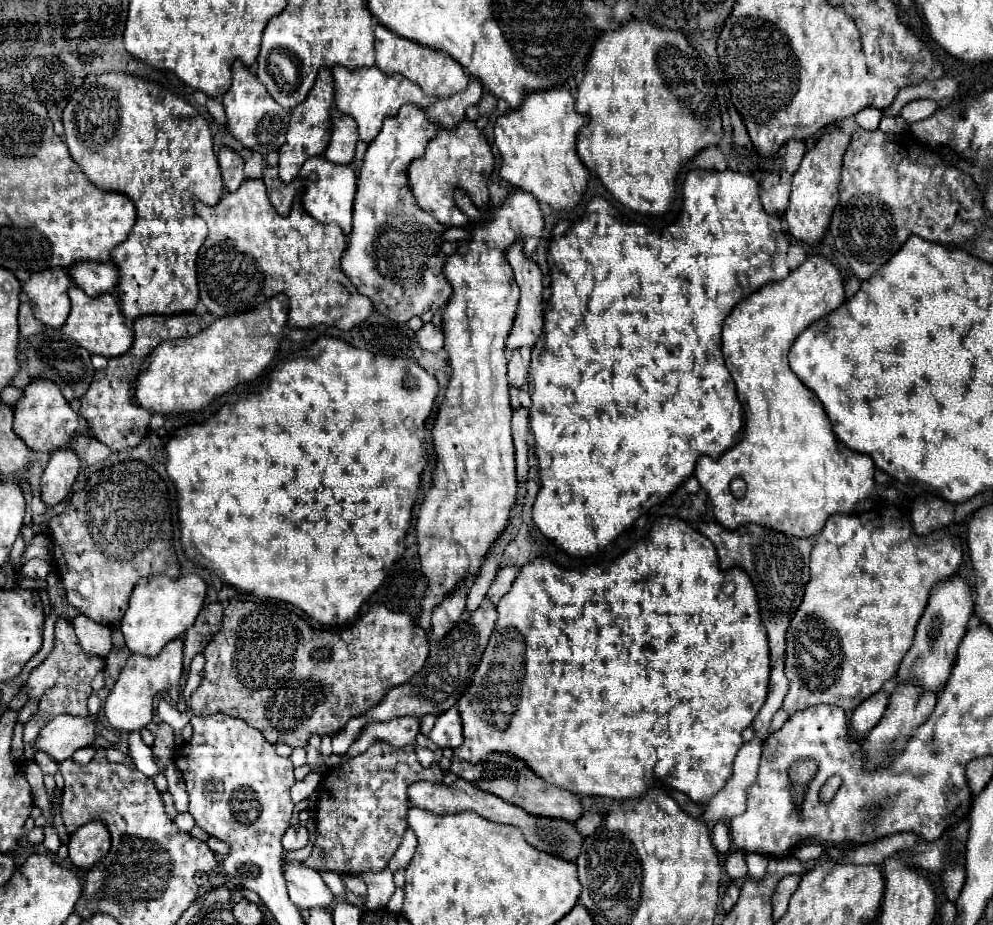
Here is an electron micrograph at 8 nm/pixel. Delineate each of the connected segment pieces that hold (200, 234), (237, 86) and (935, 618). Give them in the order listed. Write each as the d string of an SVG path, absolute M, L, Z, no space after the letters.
M109 71L103 75L85 77L83 85L69 99L63 115L65 143L71 149L71 157L83 169L93 185L99 189L113 189L133 199L137 209L137 223L133 233L117 245L111 253L115 265L119 265L119 299L121 311L129 319L141 315L169 315L195 311L197 289L197 251L207 237L205 221L193 211L195 201L215 205L223 193L223 177L219 173L217 155L213 151L213 139L209 123L197 113L183 97L163 89L159 83L131 77L129 73Z
M239 59L233 63L233 83L231 89L223 95L223 105L225 105L227 125L231 135L239 139L245 147L267 155L269 151L275 151L283 145L289 127L289 111L283 109L271 97L271 93L267 93L267 89L263 89L263 83Z
M951 577L951 581L937 583L931 591L925 613L917 625L913 649L909 649L909 653L903 657L897 669L897 683L899 685L915 683L923 689L937 693L939 687L945 685L945 681L951 675L951 669L957 657L957 645L961 643L967 631L967 621L971 615L973 615L971 587L961 577Z

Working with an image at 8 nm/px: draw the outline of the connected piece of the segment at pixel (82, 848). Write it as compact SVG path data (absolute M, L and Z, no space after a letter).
M89 821L69 835L69 859L79 869L91 869L95 861L107 855L109 847L109 829L101 821Z

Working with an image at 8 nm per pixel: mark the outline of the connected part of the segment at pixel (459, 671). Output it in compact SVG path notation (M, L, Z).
M489 597L483 599L483 605L479 605L479 609L465 613L465 619L459 621L459 625L455 625L439 643L431 645L429 657L423 665L423 669L407 683L391 689L385 697L385 701L381 701L377 707L369 709L367 713L363 713L361 717L355 717L347 723L347 727L343 731L339 731L333 737L333 753L335 755L343 755L349 745L355 741L355 737L359 735L359 731L363 729L363 725L371 723L371 721L389 721L389 719L397 719L397 717L423 717L427 713L433 715L441 715L445 713L449 707L457 705L459 697L463 697L473 681L473 675L477 671L477 665L481 661L481 655L487 647L487 641L491 637L493 625L497 621L497 611L493 607L493 603L489 601Z

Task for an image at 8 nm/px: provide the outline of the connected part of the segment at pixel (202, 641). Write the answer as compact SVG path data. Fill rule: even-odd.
M211 603L201 609L199 617L195 619L195 625L191 625L191 629L187 629L187 633L185 633L185 641L183 641L185 669L189 667L191 657L195 653L201 653L205 649L207 641L219 631L221 619L223 619L223 605L221 603Z

